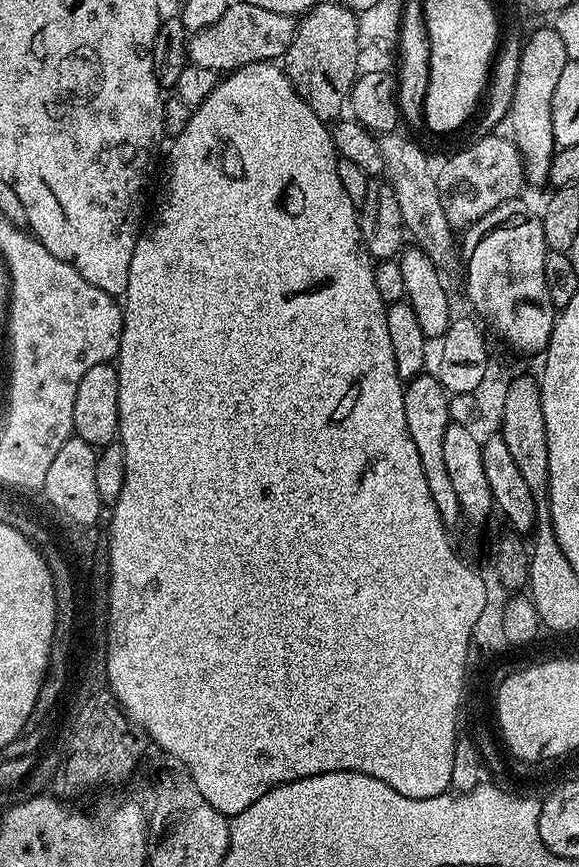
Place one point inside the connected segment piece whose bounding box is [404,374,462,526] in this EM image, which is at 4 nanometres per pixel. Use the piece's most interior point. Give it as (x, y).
(426, 401)

